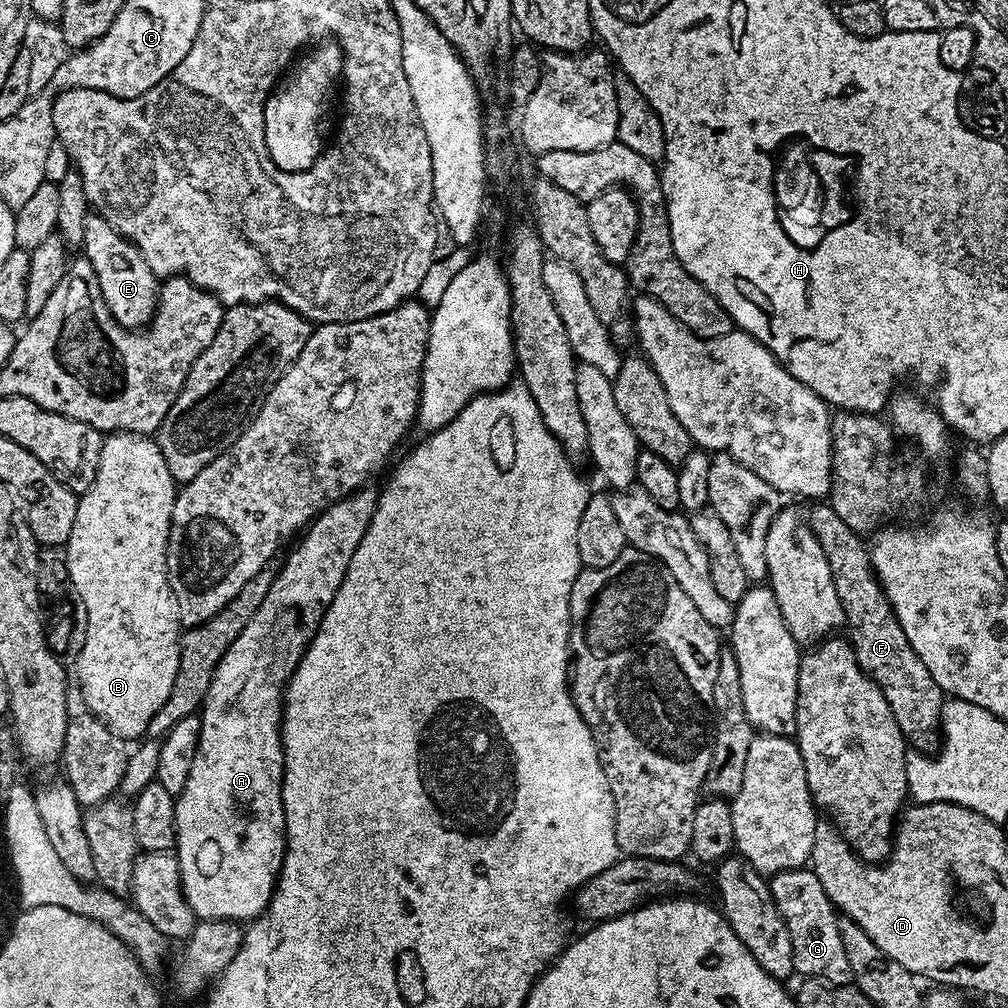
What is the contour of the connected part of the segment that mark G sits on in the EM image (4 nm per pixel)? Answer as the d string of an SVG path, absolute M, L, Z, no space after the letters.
M811 867L791 868L785 872L777 872L768 880L768 888L772 891L772 901L778 906L782 918L786 922L786 930L790 930L792 943L792 971L797 977L811 978L825 984L852 984L852 971L846 950L842 950L842 934L838 930L838 912L830 902L826 890L822 890L822 882L818 882Z

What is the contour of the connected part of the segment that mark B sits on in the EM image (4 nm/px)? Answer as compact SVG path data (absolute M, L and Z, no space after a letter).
M117 432L109 435L100 447L100 469L92 479L92 485L87 492L79 497L76 505L76 517L74 526L70 530L70 538L66 545L68 557L67 583L76 591L80 604L84 607L83 615L86 617L86 642L82 642L82 654L78 654L76 665L78 666L78 678L80 689L86 698L86 706L106 727L119 736L125 742L131 742L135 736L143 737L147 733L154 714L158 714L160 707L170 698L170 690L174 690L174 678L178 674L178 662L180 661L180 637L182 625L176 599L172 593L172 587L168 581L168 531L172 525L172 511L178 491L177 481L172 479L170 470L166 466L166 458L162 458L162 450L156 445L151 435L138 436L134 432Z

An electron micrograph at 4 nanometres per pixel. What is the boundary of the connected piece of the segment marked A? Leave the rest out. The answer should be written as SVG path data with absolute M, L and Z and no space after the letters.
M365 486L325 508L307 525L303 535L291 545L292 553L285 558L280 572L278 568L273 575L262 606L254 610L254 618L250 618L246 630L234 638L234 646L230 646L218 662L210 690L198 713L200 733L190 774L186 786L176 797L174 855L180 863L184 897L200 920L251 922L261 916L272 901L284 861L284 743L280 737L284 690L350 570L350 562L370 526L377 503L377 490Z

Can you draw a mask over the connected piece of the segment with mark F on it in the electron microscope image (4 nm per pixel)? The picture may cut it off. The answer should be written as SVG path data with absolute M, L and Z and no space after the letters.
M816 502L811 505L810 523L812 533L818 538L830 562L830 574L834 578L834 590L838 590L838 602L844 611L844 624L852 649L856 652L856 665L882 690L890 710L902 730L905 741L915 751L932 754L942 740L940 715L944 710L946 693L930 678L922 658L914 654L906 630L892 609L884 588L876 579L872 569L872 553L867 543L863 544L861 533L850 530L838 514L834 514L831 503Z

